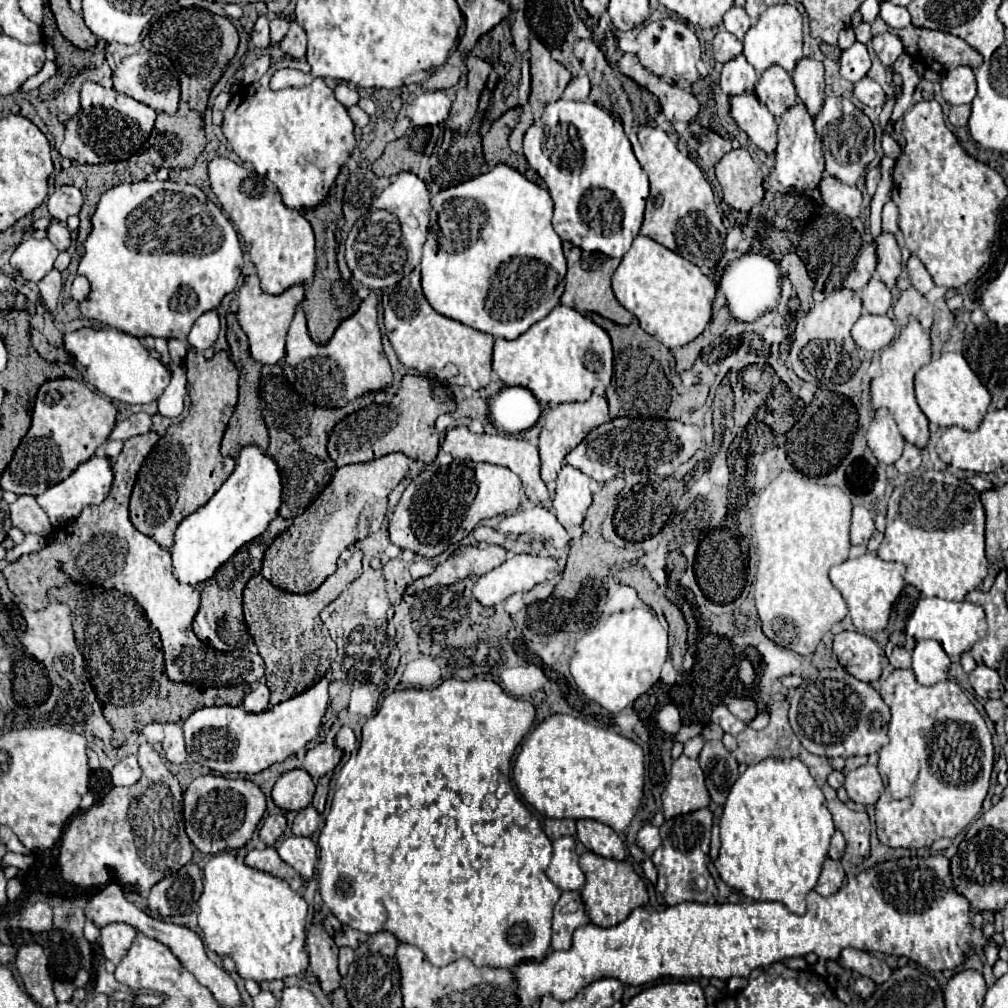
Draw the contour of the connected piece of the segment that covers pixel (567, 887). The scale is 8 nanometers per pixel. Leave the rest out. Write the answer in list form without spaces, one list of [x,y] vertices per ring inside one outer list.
[[[560,837],[552,843],[552,861],[546,869],[550,881],[560,887],[562,891],[578,891],[584,887],[586,877],[578,867],[578,853],[576,853],[576,839],[574,837]]]

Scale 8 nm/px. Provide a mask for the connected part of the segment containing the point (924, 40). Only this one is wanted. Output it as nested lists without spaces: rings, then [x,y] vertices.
[[[908,25],[906,29],[894,33],[898,33],[902,39],[904,49],[910,57],[922,59],[928,69],[936,73],[948,73],[960,65],[970,65],[972,69],[982,65],[982,55],[966,41],[950,33],[918,29],[914,25]]]

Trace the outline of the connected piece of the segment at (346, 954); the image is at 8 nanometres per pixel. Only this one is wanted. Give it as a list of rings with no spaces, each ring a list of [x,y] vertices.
[[[342,947],[340,949],[340,975],[342,977],[348,973],[348,967],[352,961],[354,961],[354,951],[350,947]]]

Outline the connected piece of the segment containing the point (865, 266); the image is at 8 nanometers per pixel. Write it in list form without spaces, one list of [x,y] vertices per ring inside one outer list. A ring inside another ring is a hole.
[[[874,243],[864,245],[860,257],[856,259],[856,267],[850,271],[844,287],[852,289],[852,291],[860,291],[866,287],[866,283],[870,281],[870,277],[874,275],[876,269],[876,257],[874,257]]]

